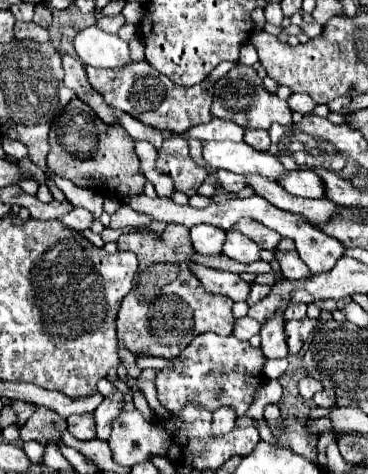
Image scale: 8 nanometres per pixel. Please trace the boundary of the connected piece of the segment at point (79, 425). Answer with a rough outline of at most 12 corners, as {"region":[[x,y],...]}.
{"region":[[70,416],[68,430],[78,440],[92,440],[94,416]]}

